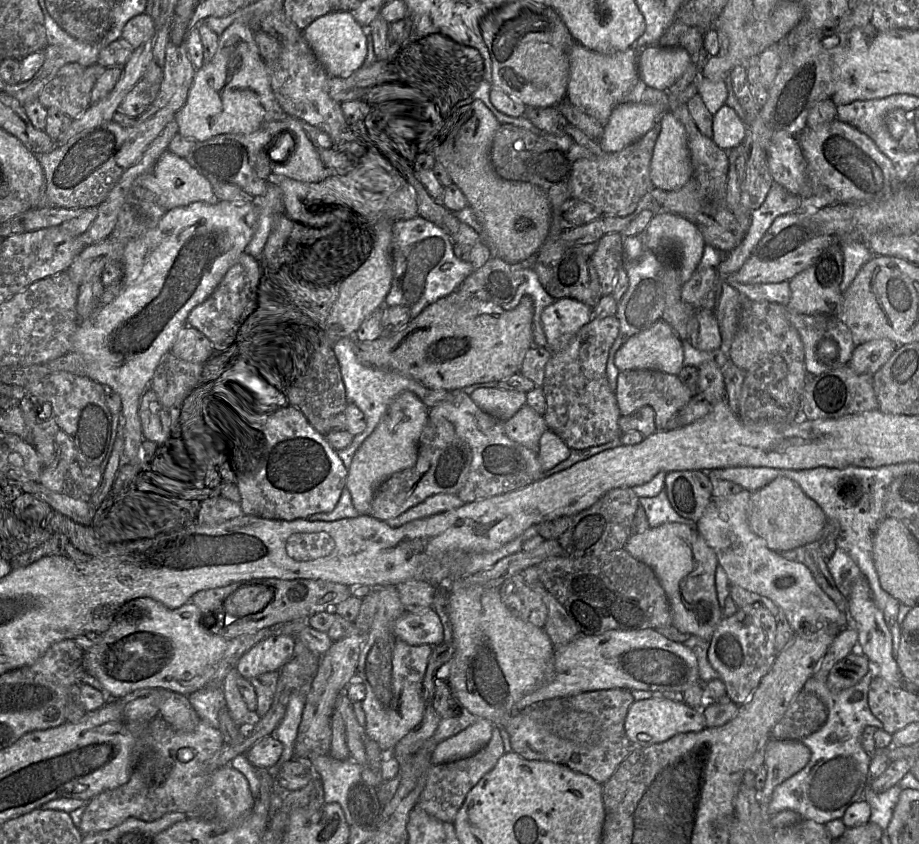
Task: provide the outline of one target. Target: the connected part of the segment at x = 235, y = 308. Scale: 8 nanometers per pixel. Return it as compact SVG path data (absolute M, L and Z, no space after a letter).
M244 250L238 252L213 292L190 311L187 325L200 330L209 339L216 353L235 349L254 312L259 284L260 261Z

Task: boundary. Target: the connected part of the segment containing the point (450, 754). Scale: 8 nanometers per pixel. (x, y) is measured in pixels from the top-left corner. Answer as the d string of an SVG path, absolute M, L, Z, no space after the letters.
M477 718L458 734L438 743L431 753L431 765L460 760L480 751L491 739L495 725L484 718Z

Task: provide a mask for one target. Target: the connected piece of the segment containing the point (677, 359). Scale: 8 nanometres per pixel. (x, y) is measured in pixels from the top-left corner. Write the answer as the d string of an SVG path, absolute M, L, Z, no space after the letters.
M662 319L630 337L618 349L614 361L620 371L654 369L673 375L685 366L681 339Z

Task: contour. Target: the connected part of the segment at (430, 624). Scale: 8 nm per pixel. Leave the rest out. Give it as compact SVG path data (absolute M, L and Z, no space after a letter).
M430 609L419 613L405 613L394 624L395 635L405 643L418 646L437 646L443 642L443 627Z

